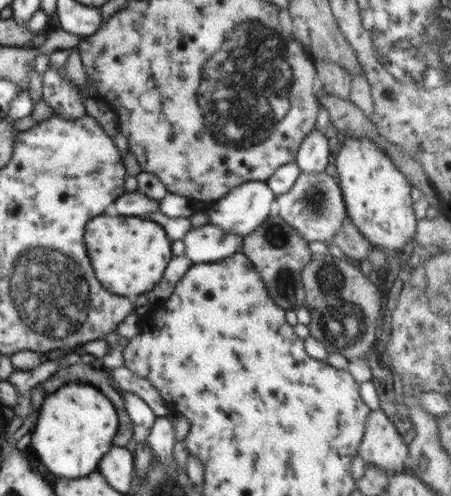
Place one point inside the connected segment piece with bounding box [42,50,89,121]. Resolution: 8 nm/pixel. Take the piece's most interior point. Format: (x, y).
(61, 95)

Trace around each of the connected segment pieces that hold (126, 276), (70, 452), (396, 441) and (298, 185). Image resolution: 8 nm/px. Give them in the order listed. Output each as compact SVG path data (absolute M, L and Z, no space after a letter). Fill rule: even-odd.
M111 212L98 215L87 222L84 240L100 284L114 294L133 299L146 294L160 282L170 256L174 256L172 240L166 238L164 228L155 221L136 216L120 216Z
M86 382L66 383L65 385L61 385L55 393L46 395L44 404L40 406L40 416L37 416L37 418L36 428L33 428L30 432L30 436L27 437L25 442L28 442L28 438L32 438L32 448L34 448L34 452L40 456L42 464L44 464L52 474L56 474L56 476L66 476L66 478L70 479L80 479L82 476L88 476L90 472L94 472L94 470L96 470L96 466L98 466L98 462L100 462L100 458L110 450L110 446L112 446L112 438L115 437L116 432L118 432L118 413L116 412L114 405L112 405L110 400L108 400L107 396L104 396L102 391Z
M371 410L358 455L366 464L375 464L390 475L403 473L408 467L409 450L402 439L383 410Z
M302 172L296 178L292 188L288 192L275 197L275 200L278 202L279 216L296 230L298 234L302 235L308 242L319 240L329 244L333 249L333 245L331 245L333 242L332 237L342 227L344 217L348 217L348 210L346 210L344 198L342 198L340 184L332 176L326 172L318 172L318 174L306 174L306 172Z

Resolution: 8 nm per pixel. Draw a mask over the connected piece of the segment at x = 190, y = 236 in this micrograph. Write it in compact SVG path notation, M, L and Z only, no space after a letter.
M214 224L192 227L182 238L184 240L184 254L190 258L192 264L212 263L223 260L236 253L238 243L243 239L238 234L224 232Z

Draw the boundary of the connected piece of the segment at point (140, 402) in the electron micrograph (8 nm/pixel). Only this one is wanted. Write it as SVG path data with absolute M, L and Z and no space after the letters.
M121 389L120 392L124 398L126 412L128 412L128 416L130 416L132 424L134 424L133 443L146 441L152 424L156 420L156 414L146 401L138 395Z

